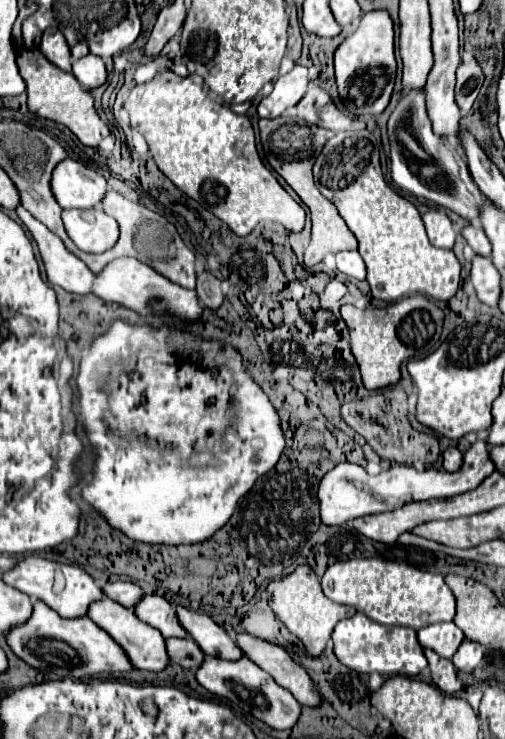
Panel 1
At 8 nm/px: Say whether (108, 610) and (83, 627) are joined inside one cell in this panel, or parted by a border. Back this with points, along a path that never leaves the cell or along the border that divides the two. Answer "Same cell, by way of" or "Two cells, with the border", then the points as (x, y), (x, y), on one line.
Two cells, with the border (87, 615), (93, 620), (94, 624), (101, 627), (105, 633), (108, 633), (113, 638), (113, 641), (117, 642), (117, 645), (123, 649), (130, 662)

